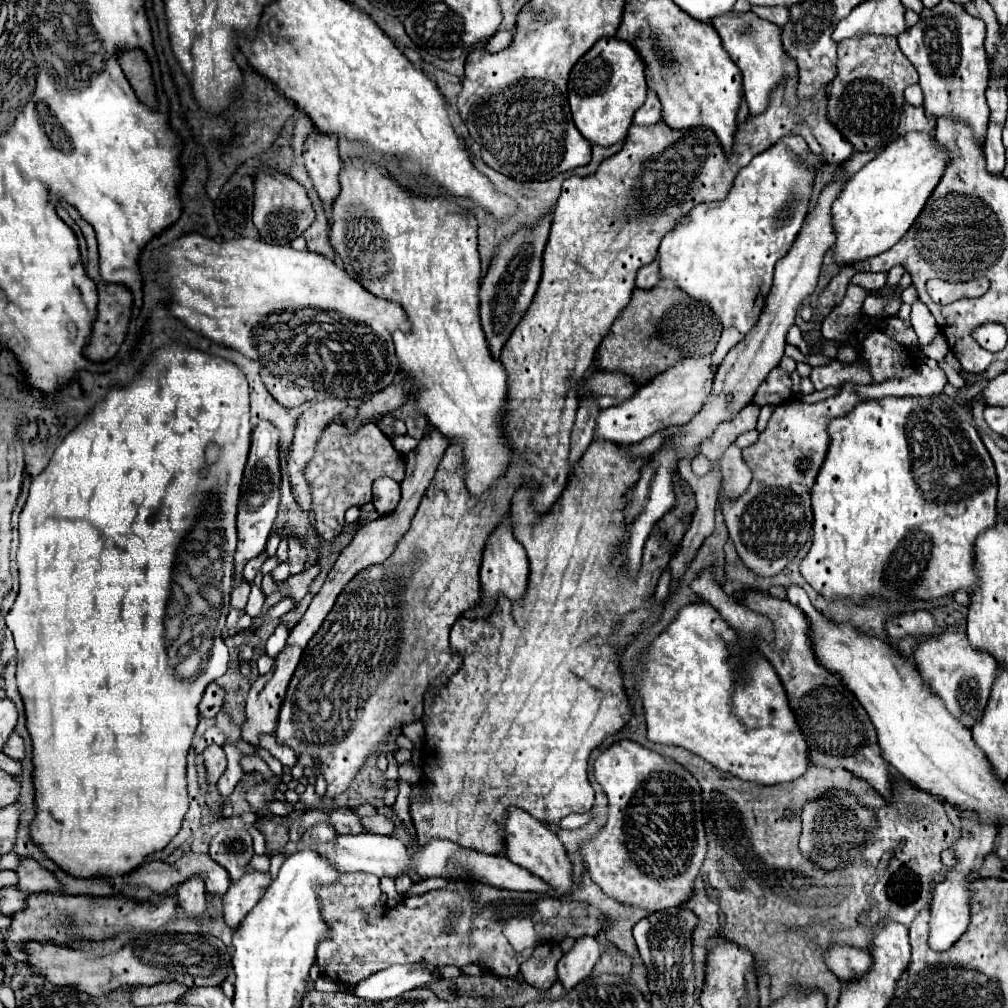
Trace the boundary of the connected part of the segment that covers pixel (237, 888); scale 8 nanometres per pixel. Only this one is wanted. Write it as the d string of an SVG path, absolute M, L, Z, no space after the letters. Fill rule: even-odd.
M247 872L241 880L231 884L227 896L223 898L225 906L225 920L231 928L237 928L239 922L245 920L245 916L253 910L253 906L261 900L265 894L265 888L271 882L269 872Z

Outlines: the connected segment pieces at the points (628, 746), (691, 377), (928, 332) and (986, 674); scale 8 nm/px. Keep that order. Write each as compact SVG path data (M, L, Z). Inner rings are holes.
M631 740L615 742L595 760L593 768L595 780L601 784L609 800L609 810L605 826L579 846L579 854L591 880L617 902L647 912L689 902L693 896L695 878L699 876L709 848L701 812L701 788L693 774L681 764Z
M709 356L699 360L685 358L675 366L667 368L665 372L661 372L661 376L655 376L649 384L641 386L623 404L601 410L597 416L597 426L593 430L593 438L609 440L619 446L637 444L669 426L687 424L687 420L691 420L701 410L701 404L705 404L705 400L709 398L711 384L713 384L711 358Z
M921 300L913 302L913 310L911 310L911 326L917 334L919 346L927 346L935 334L939 332L939 326L935 322L935 318L931 316L931 312L927 310L927 306Z
M947 630L937 638L921 642L915 650L915 662L919 666L917 670L921 672L923 684L943 700L949 714L953 714L965 728L973 728L973 724L985 712L993 682L997 678L997 662L991 656L985 656L985 652L973 652L967 636L955 630Z

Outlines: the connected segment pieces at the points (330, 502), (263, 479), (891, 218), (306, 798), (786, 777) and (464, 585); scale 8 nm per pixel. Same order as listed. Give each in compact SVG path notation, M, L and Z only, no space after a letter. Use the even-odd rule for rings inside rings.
M331 422L317 440L315 454L307 462L305 480L312 496L315 515L315 534L319 540L333 542L343 530L345 510L371 502L371 484L379 476L389 476L397 482L403 480L403 456L393 448L391 440L377 428L377 424L363 424L357 432L349 432L343 424Z
M261 420L253 430L253 444L245 466L241 500L237 510L237 552L235 552L235 576L241 576L247 560L259 556L271 534L281 496L281 466L279 466L279 430L269 422Z
M909 132L909 136L893 140L889 148L879 152L863 170L845 182L833 202L831 222L837 236L833 260L837 264L855 264L895 246L923 210L943 170L945 152L937 148L933 136Z
M307 786L307 790L305 790L303 796L301 796L301 802L307 806L307 810L311 810L311 808L321 808L323 798L315 796L315 788L313 788L313 786Z
M699 602L681 606L667 630L661 632L645 652L641 652L637 664L633 666L633 678L635 692L643 700L647 738L667 746L681 746L741 780L759 784L795 780L807 768L805 740L801 740L793 712L789 712L781 680L773 672L773 666L757 654L757 660L749 664L749 680L745 680L745 684L737 684L733 680L733 668L729 666L729 648L725 648L729 640L733 640L733 632L729 632L725 620L721 620L709 604Z
M449 446L417 508L417 514L411 520L409 530L401 536L393 554L385 562L361 570L343 588L325 624L307 644L281 702L273 736L277 744L293 748L297 756L301 752L309 752L313 766L307 766L305 774L323 774L327 782L327 798L333 798L349 788L367 758L379 750L397 726L421 720L425 692L445 686L449 676L461 668L461 658L449 648L449 632L455 620L479 602L479 568L485 544L495 528L509 518L511 498L523 478L525 464L517 464L495 484L493 506L491 500L475 502L463 484L461 452L457 446Z

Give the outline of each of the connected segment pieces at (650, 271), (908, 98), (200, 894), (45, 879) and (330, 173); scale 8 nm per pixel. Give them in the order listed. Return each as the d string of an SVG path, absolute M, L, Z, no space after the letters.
M657 260L651 262L649 266L643 266L643 268L637 272L637 280L635 280L635 286L637 286L637 288L649 290L649 288L653 288L657 282L659 282L659 266L657 266Z
M913 84L904 91L905 101L913 106L921 106L923 104L923 92L919 84Z
M191 876L185 882L181 882L177 886L175 898L189 918L201 920L201 916L205 912L205 880L203 880L203 876Z
M21 858L19 866L15 868L19 874L19 888L23 892L63 892L61 882L55 878L53 872L43 868L37 860L33 858Z
M313 130L303 148L303 162L323 202L325 214L327 218L331 218L333 202L341 192L341 186L339 186L341 160L337 152L337 140L333 140L333 136L321 136L321 132Z

